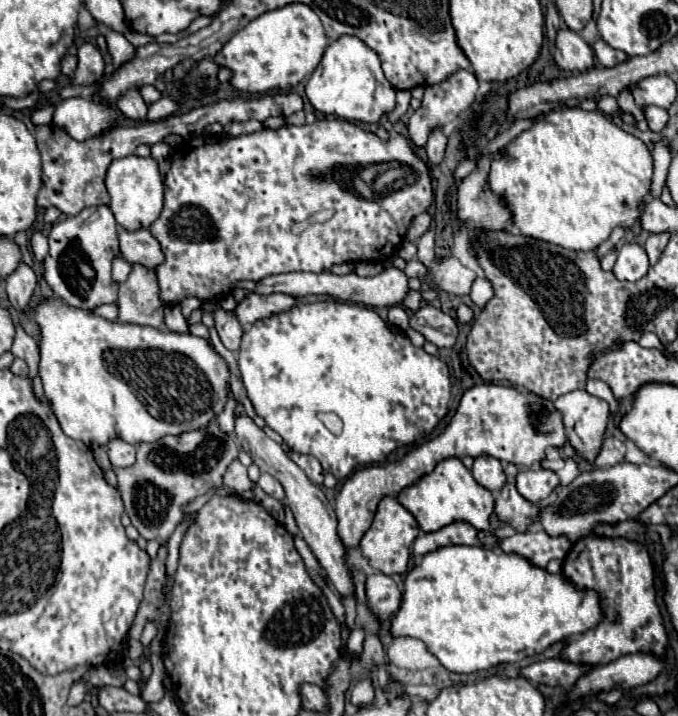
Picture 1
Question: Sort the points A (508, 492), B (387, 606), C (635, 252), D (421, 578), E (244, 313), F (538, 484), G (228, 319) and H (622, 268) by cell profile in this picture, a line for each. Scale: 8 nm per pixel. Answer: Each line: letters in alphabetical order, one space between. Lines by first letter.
A
B
C H
D
E
F
G

